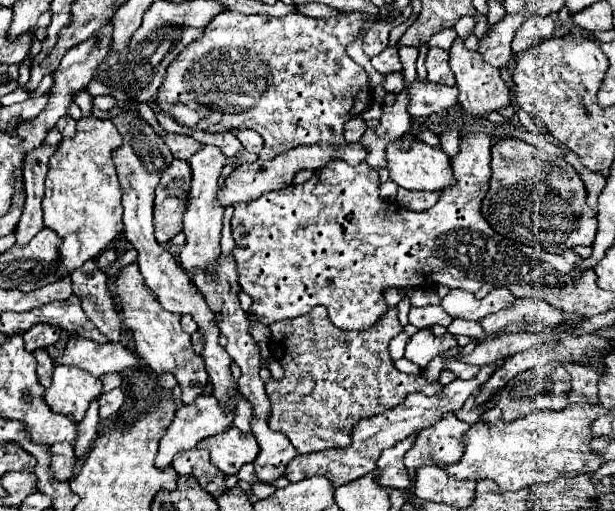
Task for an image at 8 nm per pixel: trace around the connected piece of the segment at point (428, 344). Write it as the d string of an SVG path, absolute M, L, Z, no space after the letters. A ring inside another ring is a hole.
M423 328L411 336L411 340L405 348L405 358L419 364L421 368L425 368L431 358L435 358L437 354L443 354L455 346L457 346L457 340L453 334L437 338L437 336L433 336L433 332L429 328Z

